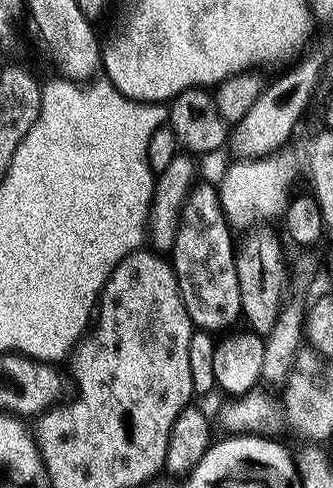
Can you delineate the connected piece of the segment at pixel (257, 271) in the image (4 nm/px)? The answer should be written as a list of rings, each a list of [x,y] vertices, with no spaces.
[[[253,229],[236,248],[239,293],[242,295],[241,314],[248,330],[265,337],[275,325],[287,298],[287,255],[281,248],[282,236],[273,231]]]

